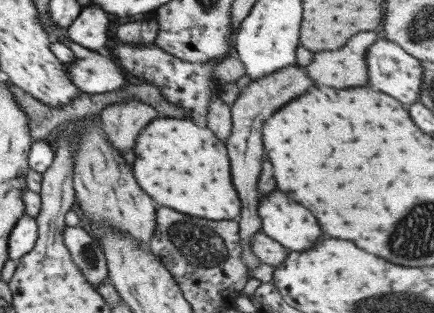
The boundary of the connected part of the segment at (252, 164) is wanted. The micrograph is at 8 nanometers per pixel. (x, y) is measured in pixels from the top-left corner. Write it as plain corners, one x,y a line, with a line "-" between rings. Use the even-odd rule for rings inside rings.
298,64
286,66
270,75
251,81
242,89
233,107
231,107
232,131
226,142
229,158
231,158
233,184
237,188
237,192
239,192
241,204
243,204
243,212
241,212
241,220
239,220
238,225
241,246
243,247
242,257
248,268
249,279
252,278
254,268
257,268
261,263
251,251
253,236
262,231
261,218
259,217
259,212
257,212
257,204
259,204
257,182
259,182
259,174
261,174
261,168
263,168
261,164
263,164
263,150
265,150
261,130
263,130
265,120
271,118
275,111
279,110
283,104
287,104
289,100
301,96
311,86
313,86
313,82
307,78
303,67

